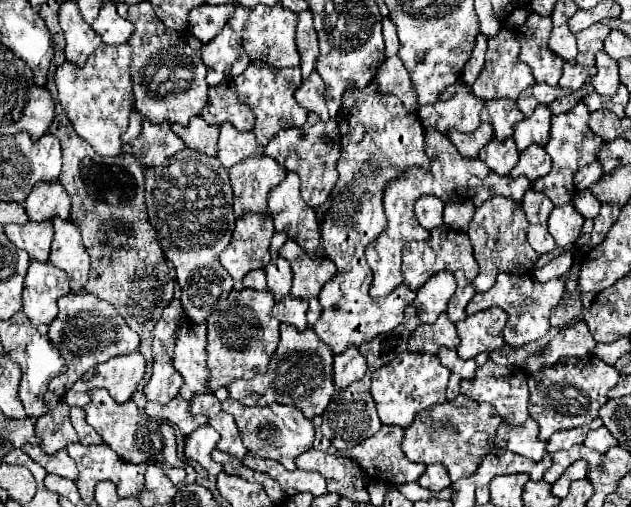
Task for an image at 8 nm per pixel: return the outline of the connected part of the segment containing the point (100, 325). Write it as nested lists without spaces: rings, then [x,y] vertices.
[[[70,293],[66,297],[60,297],[58,309],[60,309],[58,317],[50,323],[48,337],[54,343],[54,347],[60,351],[60,355],[64,357],[68,369],[66,373],[54,377],[48,385],[50,391],[56,395],[64,395],[90,367],[98,363],[106,363],[108,359],[116,355],[134,353],[140,345],[138,333],[134,333],[128,327],[128,323],[118,315],[118,311],[110,303],[90,293]]]

